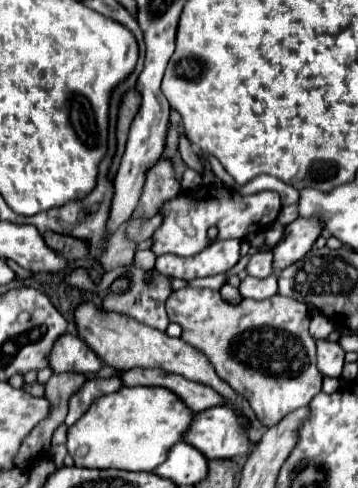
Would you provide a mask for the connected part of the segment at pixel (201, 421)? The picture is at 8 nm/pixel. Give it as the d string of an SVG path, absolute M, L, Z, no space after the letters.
M211 407L209 411L201 411L195 413L191 425L187 427L183 441L193 445L195 449L199 449L207 459L215 459L215 457L247 457L251 453L251 439L249 439L249 421L245 417L237 417L233 409L229 407Z

